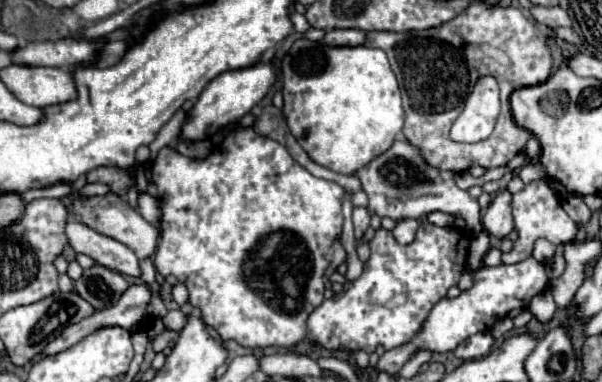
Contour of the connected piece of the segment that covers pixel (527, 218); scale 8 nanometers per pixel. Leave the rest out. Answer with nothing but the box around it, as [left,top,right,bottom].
[501,180,579,264]

